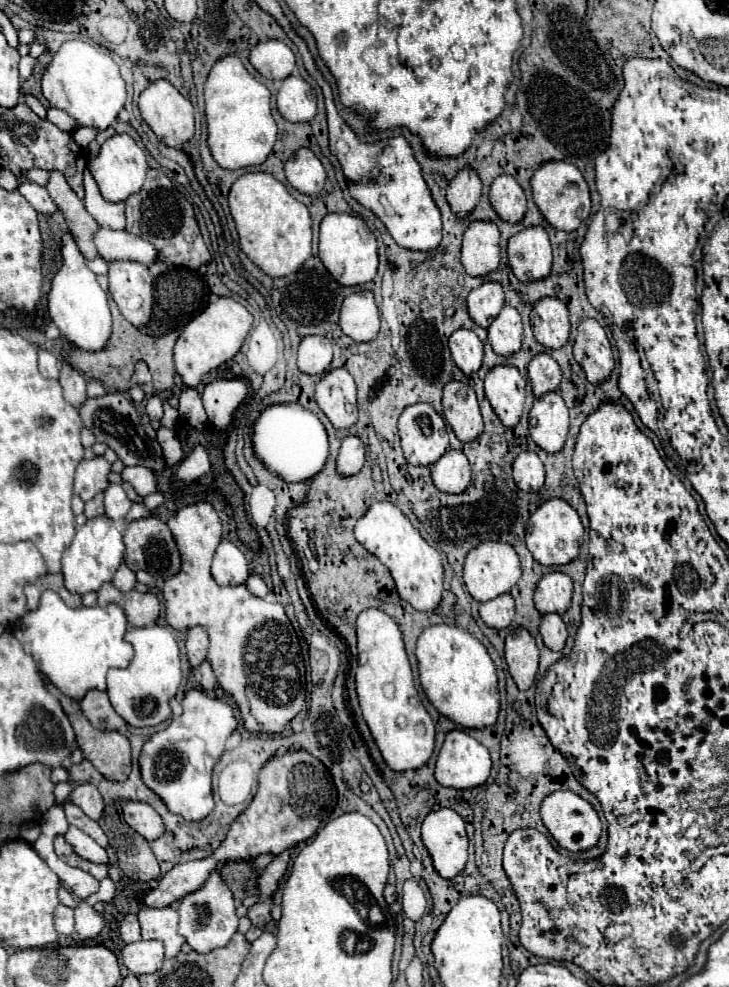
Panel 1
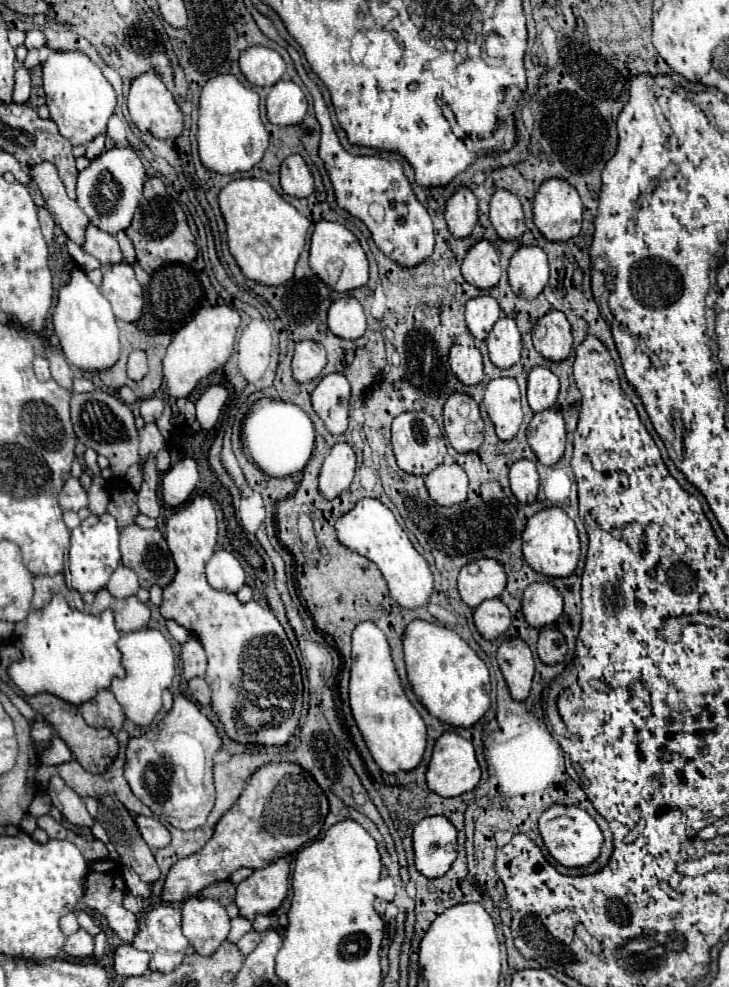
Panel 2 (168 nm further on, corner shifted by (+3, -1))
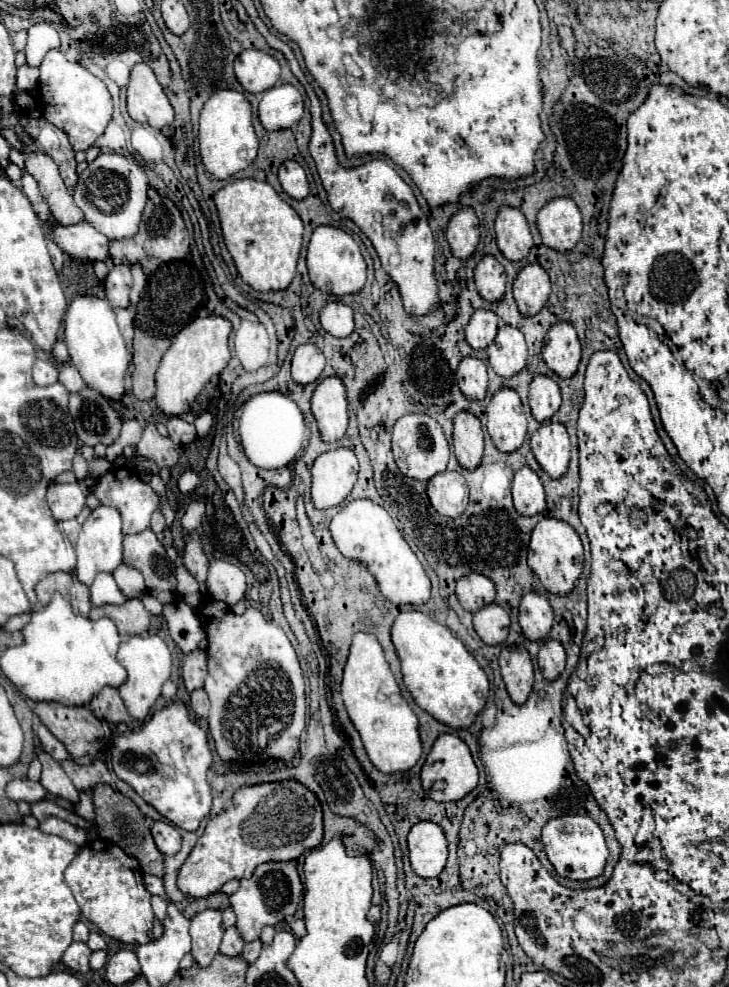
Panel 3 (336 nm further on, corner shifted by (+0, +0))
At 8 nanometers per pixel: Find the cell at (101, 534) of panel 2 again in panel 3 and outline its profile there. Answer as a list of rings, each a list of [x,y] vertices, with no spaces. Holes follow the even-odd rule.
[[[99,505],[95,511],[91,511],[89,519],[83,523],[83,529],[79,533],[77,547],[75,547],[77,549],[75,575],[79,577],[79,581],[83,581],[85,585],[91,585],[97,573],[115,571],[117,565],[121,563],[121,555],[123,555],[121,541],[123,541],[123,533],[121,533],[119,511],[115,507],[107,507],[107,505]]]

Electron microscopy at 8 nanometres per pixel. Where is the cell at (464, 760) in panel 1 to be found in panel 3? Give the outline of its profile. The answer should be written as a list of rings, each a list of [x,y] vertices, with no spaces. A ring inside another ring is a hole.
[[[451,733],[439,735],[421,769],[423,791],[435,801],[459,801],[477,787],[477,779],[479,779],[479,771],[473,763],[469,747],[457,735]]]

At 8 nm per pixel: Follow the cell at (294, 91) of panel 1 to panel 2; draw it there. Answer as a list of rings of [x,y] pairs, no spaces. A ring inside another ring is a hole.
[[[280,80],[272,86],[272,92],[266,98],[268,120],[276,126],[300,124],[306,116],[306,96],[298,84],[292,80]]]

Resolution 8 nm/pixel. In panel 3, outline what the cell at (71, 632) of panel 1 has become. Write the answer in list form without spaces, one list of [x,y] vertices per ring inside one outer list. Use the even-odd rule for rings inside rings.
[[[55,593],[51,603],[45,605],[41,611],[31,613],[31,621],[23,627],[23,643],[19,647],[9,647],[3,657],[1,657],[1,669],[3,673],[11,679],[11,683],[29,699],[33,701],[59,701],[63,705],[89,705],[89,701],[103,689],[103,687],[119,687],[125,683],[127,679],[127,671],[123,669],[123,665],[115,659],[117,655],[117,647],[121,643],[119,633],[115,629],[115,623],[107,617],[91,621],[89,619],[89,605],[92,604],[89,599],[87,601],[79,601],[77,609],[73,607],[73,603]]]

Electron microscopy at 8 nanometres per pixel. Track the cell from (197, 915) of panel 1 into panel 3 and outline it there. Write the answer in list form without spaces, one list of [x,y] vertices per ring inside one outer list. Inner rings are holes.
[[[201,911],[191,919],[191,955],[199,967],[207,967],[219,951],[223,937],[221,911]]]

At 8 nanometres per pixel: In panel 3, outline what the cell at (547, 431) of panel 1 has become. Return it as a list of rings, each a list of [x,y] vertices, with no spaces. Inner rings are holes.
[[[543,423],[533,435],[531,435],[531,449],[541,465],[541,469],[553,477],[559,479],[569,469],[569,435],[561,423]]]

